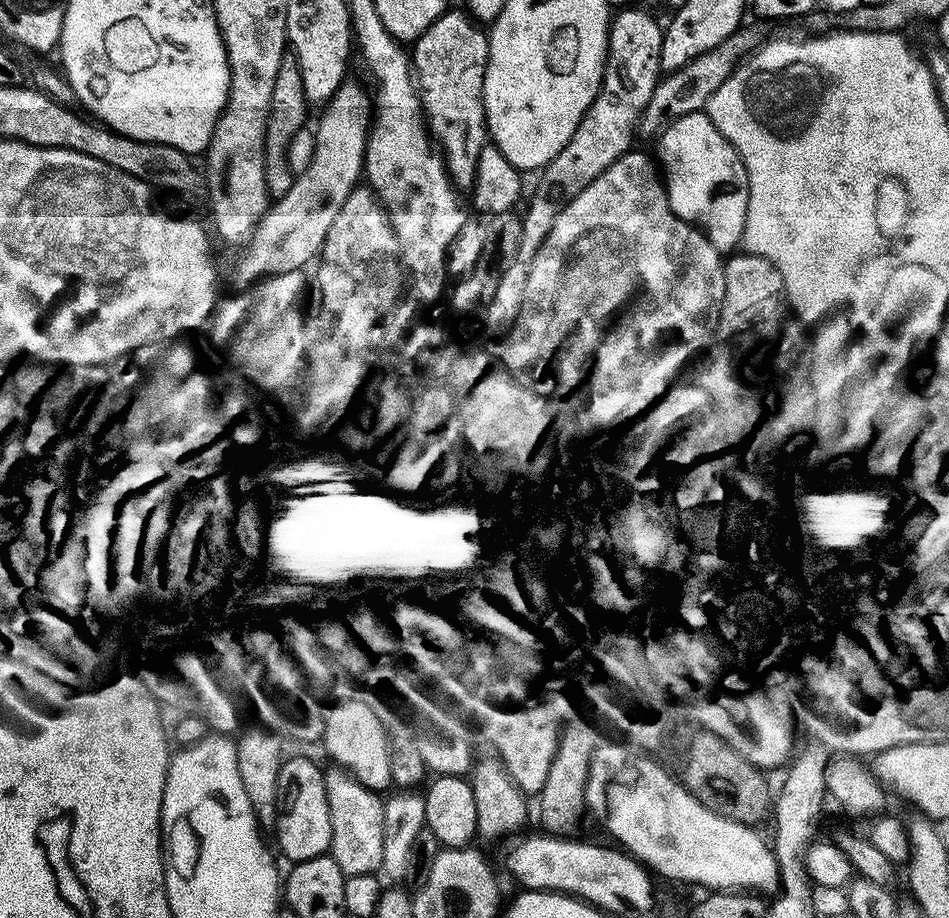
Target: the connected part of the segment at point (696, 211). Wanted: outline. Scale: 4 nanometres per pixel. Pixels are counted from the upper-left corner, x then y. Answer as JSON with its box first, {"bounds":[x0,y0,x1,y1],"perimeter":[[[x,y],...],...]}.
{"bounds":[658,111,748,254],"perimeter":[[[707,111],[678,116],[673,124],[668,125],[658,137],[660,156],[658,164],[662,169],[662,179],[668,189],[668,201],[688,224],[699,226],[704,237],[722,254],[732,254],[741,247],[746,230],[746,214],[748,213],[748,175],[742,158],[734,150],[734,146],[710,122]]]}

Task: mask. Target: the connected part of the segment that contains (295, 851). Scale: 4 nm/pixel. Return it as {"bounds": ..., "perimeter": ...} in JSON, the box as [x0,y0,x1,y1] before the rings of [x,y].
{"bounds":[276,756,332,864],"perimeter":[[[292,756],[278,770],[278,802],[276,803],[276,844],[288,862],[301,864],[325,855],[332,846],[330,806],[326,802],[324,772],[304,756]]]}

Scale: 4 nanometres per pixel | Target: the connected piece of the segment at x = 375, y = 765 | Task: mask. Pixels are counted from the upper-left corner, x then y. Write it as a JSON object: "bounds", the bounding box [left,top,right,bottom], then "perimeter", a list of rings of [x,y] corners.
{"bounds":[322,700,393,793],"perimeter":[[[344,700],[341,704],[333,703],[328,710],[326,730],[322,747],[328,751],[331,763],[337,768],[349,772],[359,784],[383,793],[384,788],[393,787],[390,778],[390,754],[388,753],[389,733],[384,733],[385,721],[364,700]]]}

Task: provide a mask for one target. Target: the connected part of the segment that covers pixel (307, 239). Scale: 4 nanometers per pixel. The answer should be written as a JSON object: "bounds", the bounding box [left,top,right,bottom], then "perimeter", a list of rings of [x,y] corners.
{"bounds":[236,81,372,287],"perimeter":[[[345,81],[323,107],[323,112],[318,126],[314,128],[315,146],[310,166],[302,174],[297,175],[292,182],[290,190],[275,201],[263,216],[262,222],[256,227],[255,234],[243,249],[244,254],[238,262],[236,282],[240,286],[251,287],[258,281],[270,276],[301,270],[307,267],[307,263],[313,262],[319,257],[327,234],[340,212],[340,208],[346,202],[349,194],[361,181],[364,166],[365,142],[368,140],[368,129],[371,127],[372,100],[366,96],[363,88],[351,82]]]}

